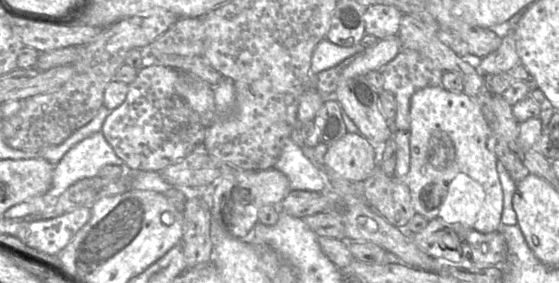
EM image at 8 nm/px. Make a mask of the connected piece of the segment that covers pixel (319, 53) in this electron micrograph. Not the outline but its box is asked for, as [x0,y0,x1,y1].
[310,39,363,76]

